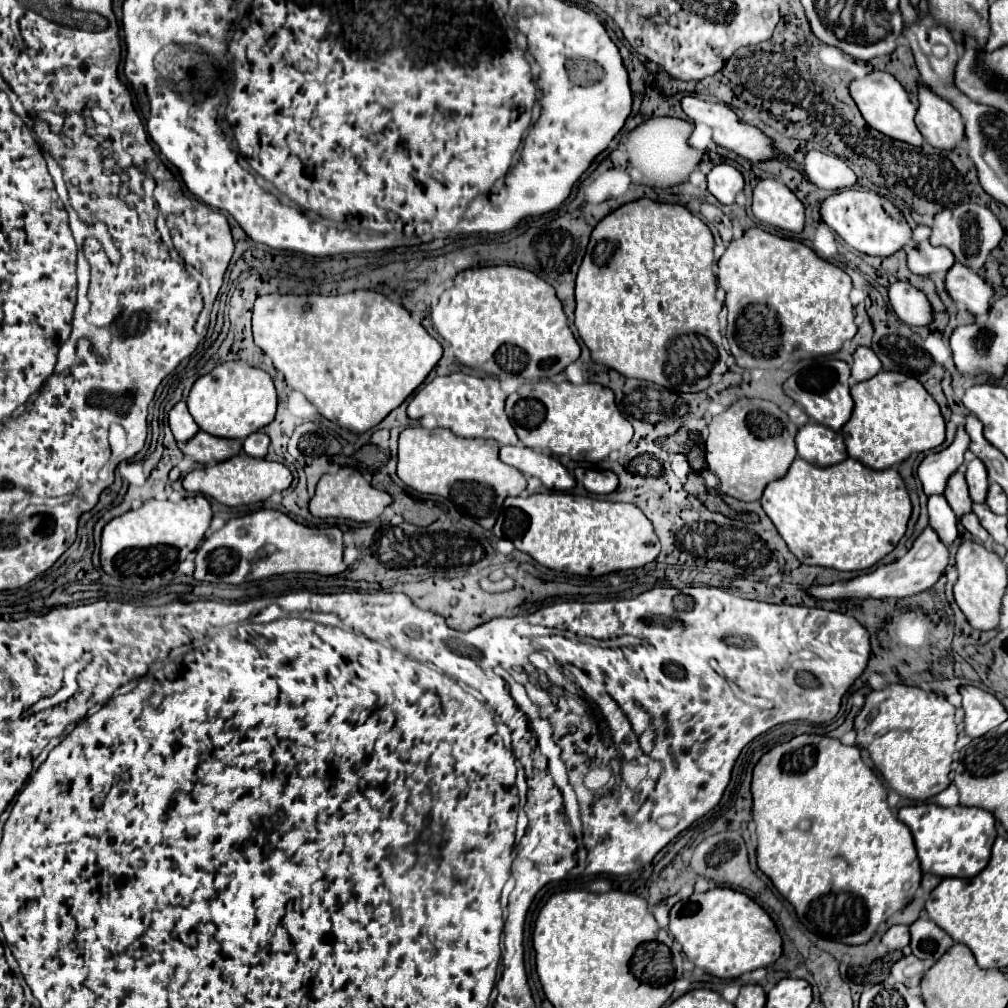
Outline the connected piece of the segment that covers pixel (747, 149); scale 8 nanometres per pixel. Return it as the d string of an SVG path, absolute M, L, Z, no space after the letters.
M686 95L682 99L682 109L694 123L704 123L710 129L714 129L714 143L716 145L720 145L720 147L724 147L728 151L734 151L736 155L744 157L746 161L762 163L762 161L780 159L780 161L786 161L790 167L796 167L796 163L794 163L794 159L790 155L780 155L774 149L774 141L770 137L766 137L758 127L752 127L752 125L740 121L736 117L736 113L728 105L724 105L724 103L708 103L708 101L702 101L702 99L694 97L694 95Z

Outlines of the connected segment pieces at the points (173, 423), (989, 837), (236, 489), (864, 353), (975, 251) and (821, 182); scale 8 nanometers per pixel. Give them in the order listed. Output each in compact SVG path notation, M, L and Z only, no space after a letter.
M186 401L176 403L172 407L168 419L170 419L170 429L172 429L172 433L174 433L174 437L176 437L178 443L186 443L188 439L192 439L200 431L198 425L196 425L196 421L192 419L188 407L186 407Z
M920 803L920 805L908 805L898 809L898 819L910 827L920 859L922 873L934 873L938 877L964 877L970 879L978 875L990 861L990 849L996 839L996 827L994 827L994 815L986 809L978 807L964 807L964 805L954 805L954 807L940 807L936 803Z
M244 453L230 457L222 463L214 463L214 465L208 465L204 469L190 471L182 479L182 485L186 491L214 497L216 501L220 501L222 505L228 505L228 507L242 507L242 505L266 501L274 491L288 489L290 483L292 483L292 473L286 465L266 461L266 459L252 459Z
M858 347L854 351L854 363L852 363L852 381L866 381L872 379L880 371L880 359L874 355L870 347Z
M968 203L968 205L958 205L954 209L944 209L942 213L938 213L934 217L930 243L948 247L954 253L956 261L960 261L960 263L968 265L970 269L978 271L978 269L984 267L986 257L1002 241L1002 237L1004 237L1004 229L1002 229L1000 221L996 219L996 215L988 207Z
M820 151L806 153L804 169L810 181L820 189L830 189L830 191L842 191L848 187L852 189L858 181L856 173L840 157Z

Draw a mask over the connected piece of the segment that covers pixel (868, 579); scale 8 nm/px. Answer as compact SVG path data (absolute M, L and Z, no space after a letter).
M928 525L912 543L912 549L906 551L904 557L888 563L888 565L880 565L876 571L872 573L864 573L858 575L850 581L840 581L840 583L832 583L832 585L822 585L822 587L808 587L806 593L816 597L816 599L882 599L882 597L912 597L918 595L922 591L928 591L944 573L946 565L948 565L948 547L942 545L942 539L938 537L938 533L934 533L934 529Z

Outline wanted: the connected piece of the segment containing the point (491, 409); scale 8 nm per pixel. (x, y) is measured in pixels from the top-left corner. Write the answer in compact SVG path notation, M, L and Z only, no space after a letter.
M452 373L446 377L436 377L424 389L420 389L408 405L408 415L420 419L432 413L438 419L438 427L446 427L460 437L482 437L494 439L500 445L518 445L514 427L504 413L506 395L494 377L474 377L464 373Z

